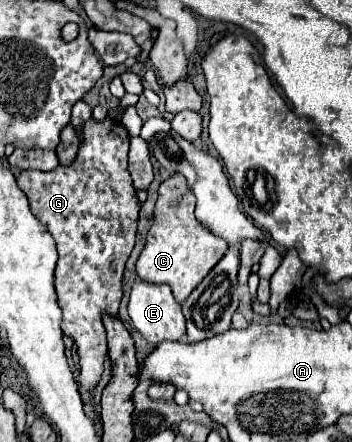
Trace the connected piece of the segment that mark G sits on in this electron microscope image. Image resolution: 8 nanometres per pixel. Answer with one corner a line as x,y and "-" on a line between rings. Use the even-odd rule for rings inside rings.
105,118
103,122
89,120
85,122
81,146
71,166
57,166
51,172
25,170
17,178
19,188
29,198
33,216
37,216
41,224
47,224
47,230
53,236
57,252
59,252
57,270
55,270
55,290
57,290
57,298
63,310
61,330
65,336
71,336
77,344
77,352
81,360
79,388
81,388
81,396
85,402
85,412
89,414
93,422
97,420
93,418
93,408
89,406
91,390
99,382
99,376
103,372
103,360
107,354
107,340
105,340
101,314
109,312
117,316
121,294
123,294
121,276
123,276
125,262
135,244
135,230
137,230
137,216
139,216
139,202
135,198
131,174
127,170
127,154
129,154
129,134
121,122
113,118

